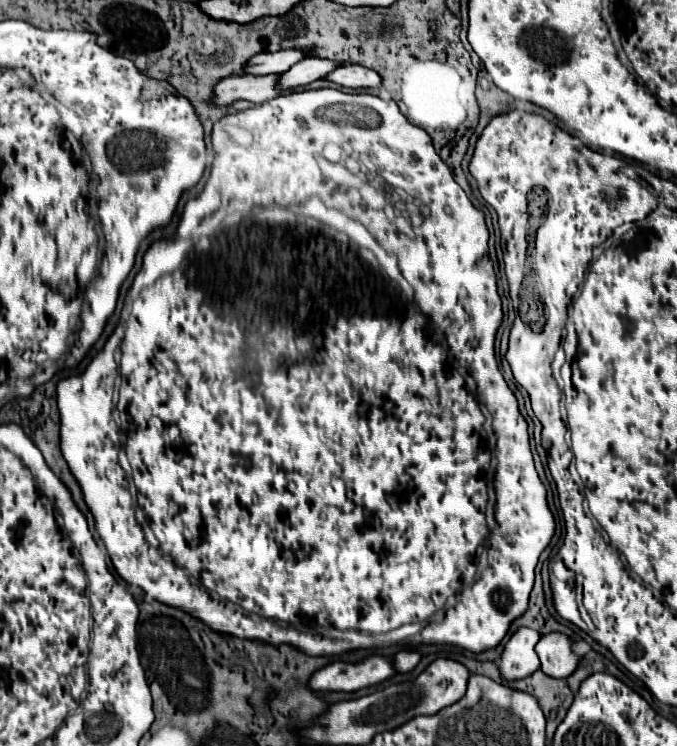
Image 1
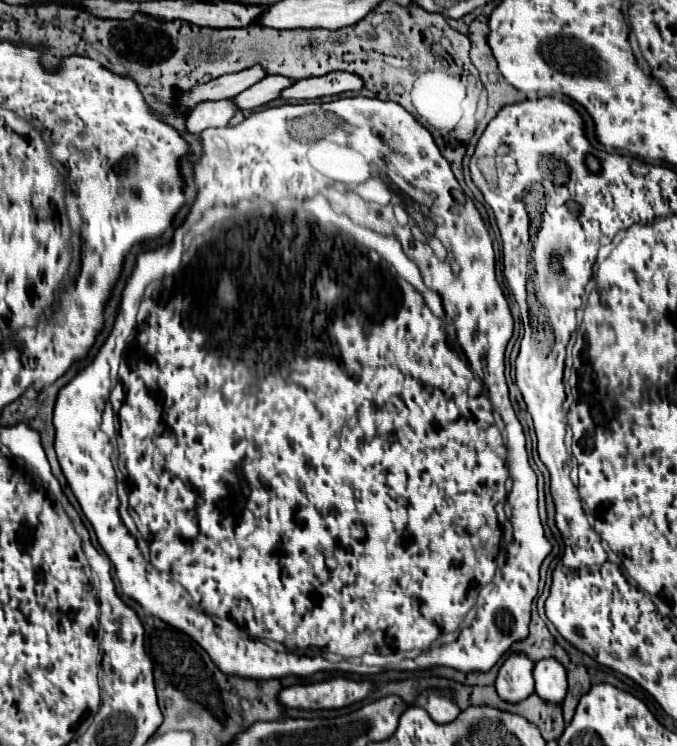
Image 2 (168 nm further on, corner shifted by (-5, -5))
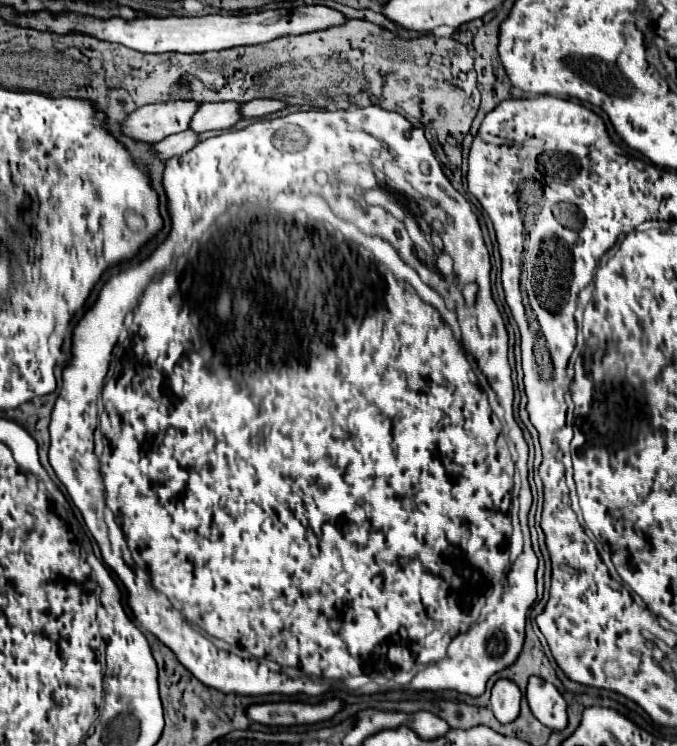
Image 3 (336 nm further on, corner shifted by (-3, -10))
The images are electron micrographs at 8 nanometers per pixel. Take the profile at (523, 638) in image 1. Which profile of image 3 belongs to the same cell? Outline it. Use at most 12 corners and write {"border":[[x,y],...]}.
{"border":[[500,679],[492,687],[490,709],[500,723],[520,713],[518,685]]}

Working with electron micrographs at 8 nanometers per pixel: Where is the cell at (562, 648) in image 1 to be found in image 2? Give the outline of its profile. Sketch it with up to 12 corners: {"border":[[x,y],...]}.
{"border":[[556,658],[534,666],[536,694],[546,702],[566,696],[566,670]]}

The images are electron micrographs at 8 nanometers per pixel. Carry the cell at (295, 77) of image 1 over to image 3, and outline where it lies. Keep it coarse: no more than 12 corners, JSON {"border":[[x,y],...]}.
{"border":[[202,103],[190,127],[194,133],[230,129],[240,105]]}

